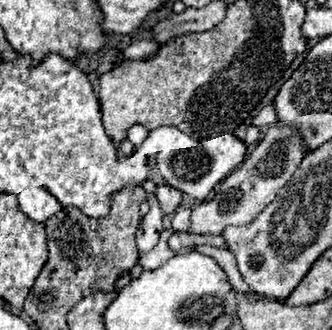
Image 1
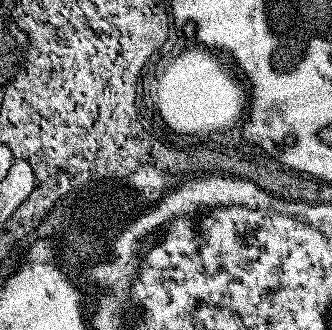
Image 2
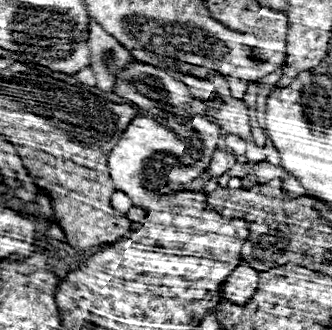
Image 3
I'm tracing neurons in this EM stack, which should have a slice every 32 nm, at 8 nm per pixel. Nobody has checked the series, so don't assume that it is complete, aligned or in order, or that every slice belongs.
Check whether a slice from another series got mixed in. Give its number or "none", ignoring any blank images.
2

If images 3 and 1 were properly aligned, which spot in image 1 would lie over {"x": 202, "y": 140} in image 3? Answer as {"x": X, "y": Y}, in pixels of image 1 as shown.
{"x": 191, "y": 180}

